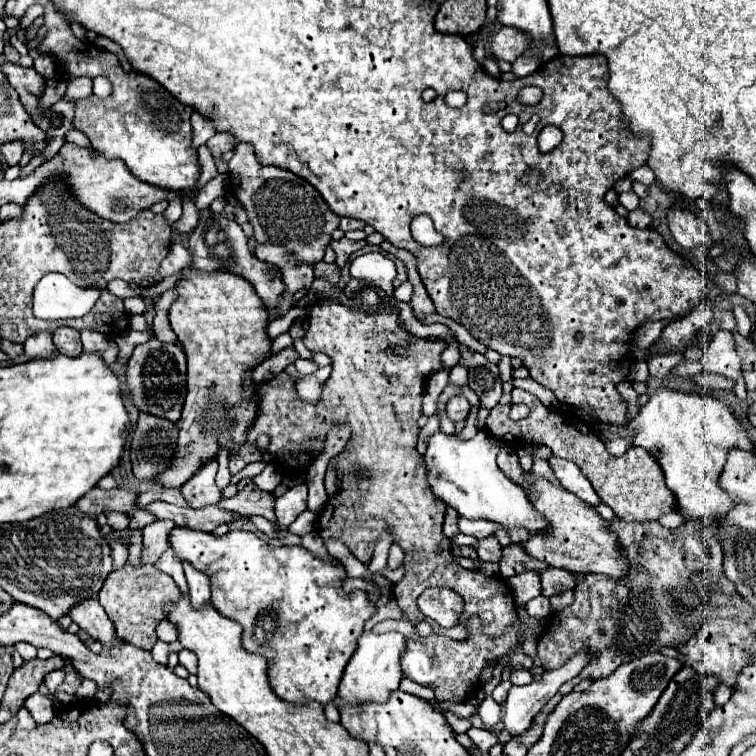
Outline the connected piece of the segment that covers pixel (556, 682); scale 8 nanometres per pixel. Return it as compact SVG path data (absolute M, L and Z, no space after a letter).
M589 651L577 653L577 657L567 661L563 667L545 671L541 681L531 681L529 685L523 687L513 685L503 705L501 731L507 731L509 735L521 735L523 731L527 731L535 713L543 709L543 705L559 691L559 687L565 681L573 679L587 665L589 657L591 657Z

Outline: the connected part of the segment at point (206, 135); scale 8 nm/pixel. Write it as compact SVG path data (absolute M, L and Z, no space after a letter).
M197 113L191 115L191 127L193 127L193 149L199 149L203 143L207 143L215 135L213 123L205 117L201 119Z

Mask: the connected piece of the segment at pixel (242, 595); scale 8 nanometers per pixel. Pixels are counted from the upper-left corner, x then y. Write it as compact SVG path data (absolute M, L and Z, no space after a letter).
M175 527L169 535L169 543L181 561L189 561L195 569L209 575L213 607L217 607L221 615L241 623L243 645L247 651L267 657L269 683L281 699L295 705L311 701L327 705L335 699L343 669L357 649L357 637L361 635L365 621L377 611L367 591L343 591L347 571L341 561L323 561L301 545L271 547L251 531L229 531L223 537L215 537L205 531Z

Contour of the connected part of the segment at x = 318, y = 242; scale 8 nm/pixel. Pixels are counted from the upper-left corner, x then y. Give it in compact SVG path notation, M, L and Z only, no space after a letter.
M239 143L235 147L227 173L233 195L247 211L249 223L255 231L253 237L259 245L281 245L297 263L303 265L315 265L323 259L323 253L331 243L331 233L339 227L339 215L329 209L321 193L311 183L287 169L261 165L249 143Z

